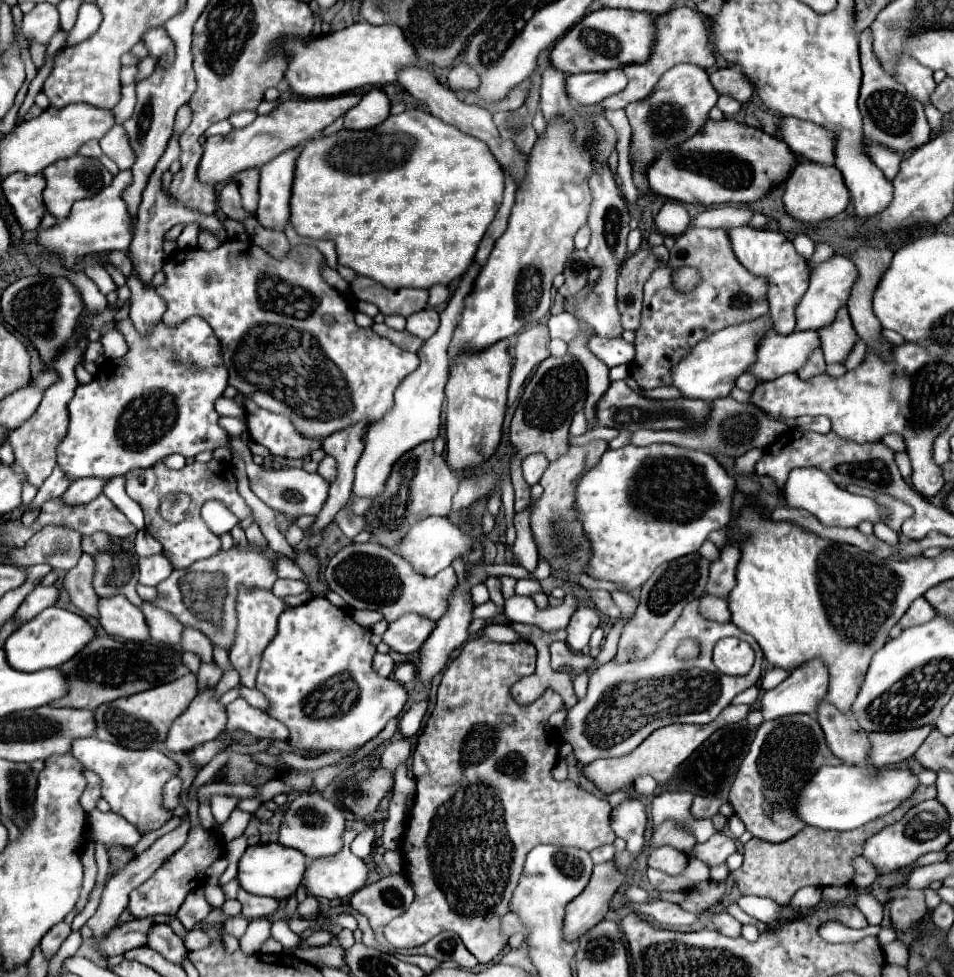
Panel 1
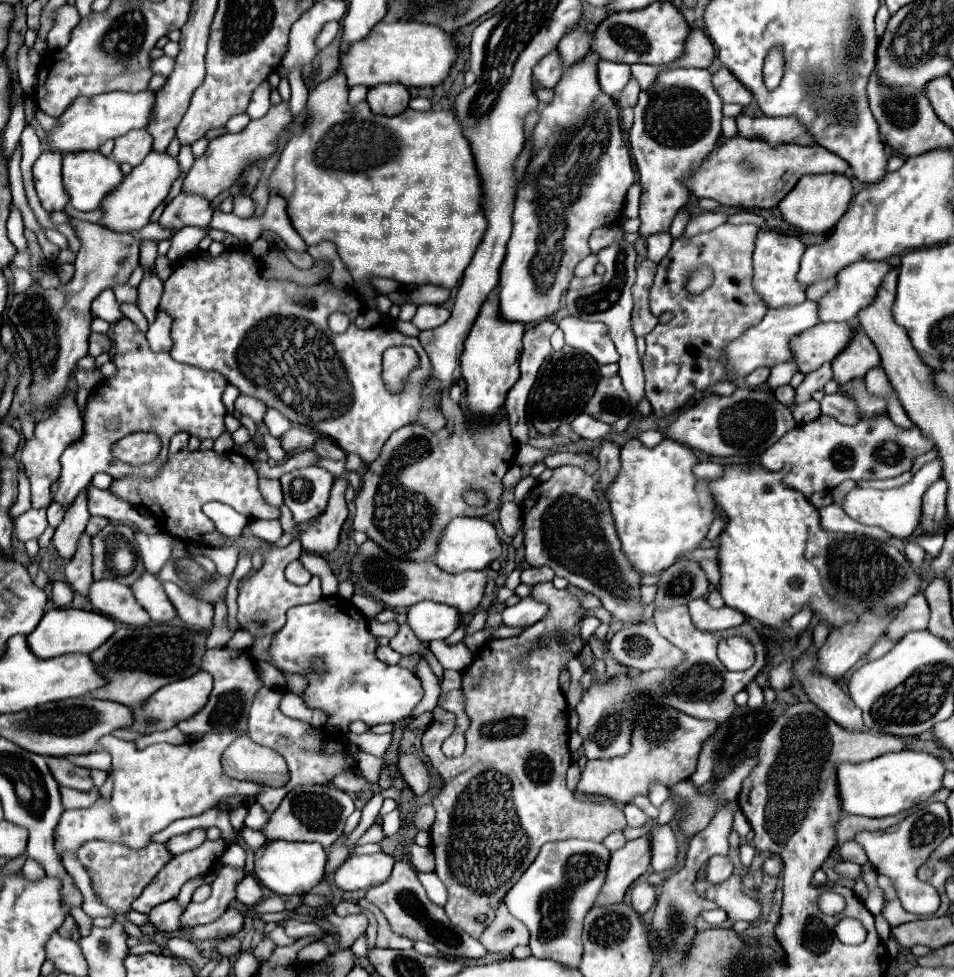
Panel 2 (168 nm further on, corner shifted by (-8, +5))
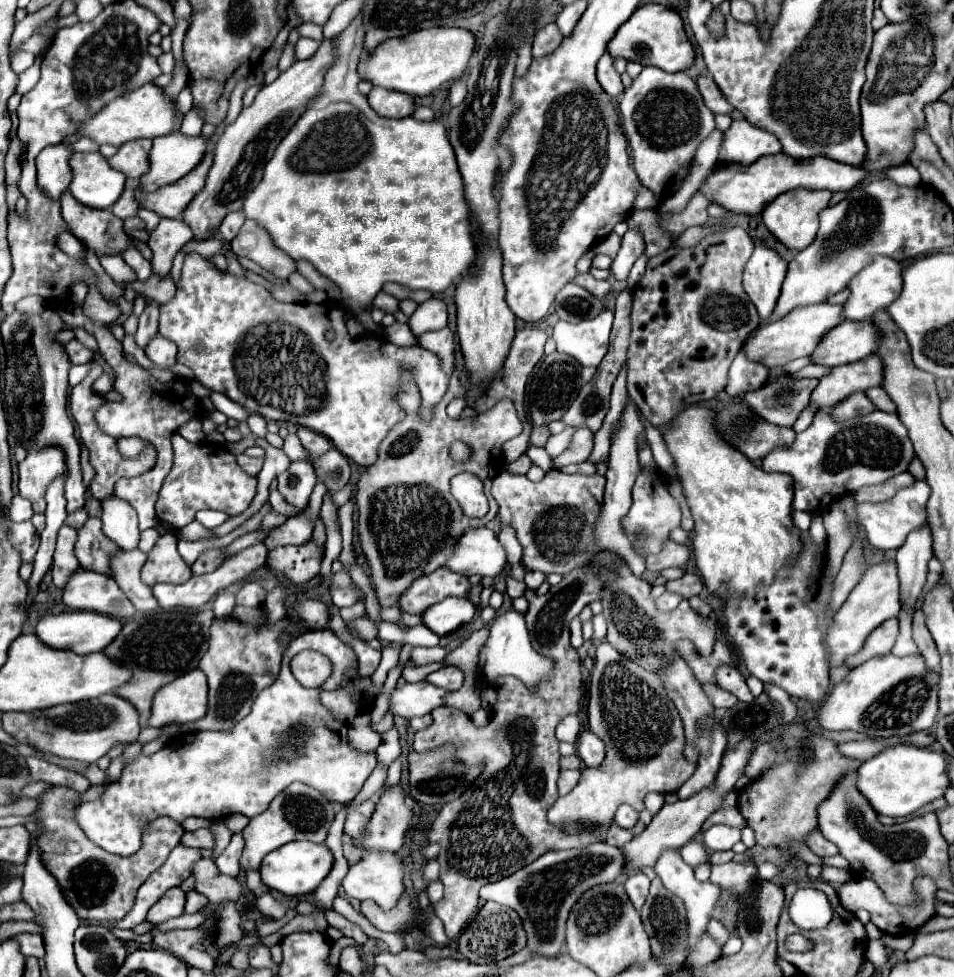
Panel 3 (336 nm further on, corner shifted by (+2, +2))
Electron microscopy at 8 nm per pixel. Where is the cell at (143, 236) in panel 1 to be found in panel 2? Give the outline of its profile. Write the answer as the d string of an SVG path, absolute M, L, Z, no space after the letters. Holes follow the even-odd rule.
M146 272L144 280L140 282L138 290L140 290L140 300L138 300L138 308L142 310L142 314L146 316L146 320L152 324L154 316L158 312L158 304L162 298L162 280L154 274L154 272Z

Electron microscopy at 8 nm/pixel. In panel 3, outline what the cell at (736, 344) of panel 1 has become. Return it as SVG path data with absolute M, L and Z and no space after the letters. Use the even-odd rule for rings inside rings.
M816 303L816 305L806 305L806 307L796 307L792 309L788 315L780 317L774 323L764 323L762 327L758 327L744 343L742 351L746 353L748 361L754 363L762 363L766 367L778 367L784 365L792 359L798 357L808 357L816 343L820 341L820 337L836 327L842 319L842 305L828 305L828 303Z

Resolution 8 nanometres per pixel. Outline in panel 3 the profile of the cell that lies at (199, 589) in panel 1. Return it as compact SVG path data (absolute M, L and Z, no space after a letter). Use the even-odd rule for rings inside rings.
M173 533L162 535L154 549L148 553L144 567L142 567L142 581L146 585L156 583L184 583L192 577L190 565L180 557L177 551L178 538Z

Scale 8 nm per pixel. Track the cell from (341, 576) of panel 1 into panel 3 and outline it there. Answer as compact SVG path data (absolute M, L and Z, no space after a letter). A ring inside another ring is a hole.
M446 567L436 569L430 575L414 579L414 583L400 595L400 609L420 615L426 607L444 601L446 597L468 597L470 581L460 573L452 573Z

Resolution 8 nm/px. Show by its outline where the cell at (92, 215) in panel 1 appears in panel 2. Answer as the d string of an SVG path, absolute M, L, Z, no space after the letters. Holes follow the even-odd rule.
M152 150L146 156L146 160L140 166L136 166L132 170L132 174L128 174L124 178L124 182L104 198L104 202L102 202L104 218L100 224L108 226L114 232L140 230L142 226L146 226L150 222L150 214L156 210L158 204L164 202L164 198L170 192L170 186L174 184L174 180L180 174L182 174L182 170L180 170L180 162L176 156L170 156L168 152L154 152Z

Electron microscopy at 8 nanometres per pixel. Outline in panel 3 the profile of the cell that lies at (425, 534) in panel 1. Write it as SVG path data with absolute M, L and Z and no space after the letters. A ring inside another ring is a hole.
M488 527L466 529L464 535L452 547L452 557L446 561L446 569L460 575L494 577L506 565L506 553L500 547L496 533Z

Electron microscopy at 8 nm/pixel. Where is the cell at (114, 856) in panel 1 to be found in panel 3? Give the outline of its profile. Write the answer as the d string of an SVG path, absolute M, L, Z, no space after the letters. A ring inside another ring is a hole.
M52 787L40 797L42 805L38 809L36 823L42 835L36 839L36 843L42 851L42 861L60 883L66 901L82 919L120 921L132 909L138 887L168 859L172 849L180 843L184 829L182 825L172 823L172 819L156 819L156 823L144 831L144 847L136 855L118 857L90 843L80 827L76 827L76 821L72 819L74 807L70 807L70 803L78 797L78 793L66 787Z

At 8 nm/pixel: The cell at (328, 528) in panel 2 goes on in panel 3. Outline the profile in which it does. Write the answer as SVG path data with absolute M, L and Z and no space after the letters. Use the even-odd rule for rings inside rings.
M310 539L304 545L286 545L268 551L268 565L282 571L292 583L306 583L320 573L324 549Z

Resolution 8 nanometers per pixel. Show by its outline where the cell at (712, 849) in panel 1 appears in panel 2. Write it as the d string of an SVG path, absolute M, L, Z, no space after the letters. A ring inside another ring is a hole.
M712 856L706 866L706 880L712 884L722 884L732 874L732 862L728 856Z

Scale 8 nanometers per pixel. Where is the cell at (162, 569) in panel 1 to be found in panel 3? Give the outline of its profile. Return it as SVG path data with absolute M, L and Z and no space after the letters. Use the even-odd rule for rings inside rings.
M112 495L102 503L102 523L104 535L110 537L118 547L132 551L138 549L138 519L136 511L128 507L126 501Z

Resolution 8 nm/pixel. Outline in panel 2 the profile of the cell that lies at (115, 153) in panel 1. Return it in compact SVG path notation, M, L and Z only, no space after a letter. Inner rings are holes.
M132 130L116 140L114 160L118 164L128 162L130 166L142 164L146 154L152 150L152 136L146 130Z

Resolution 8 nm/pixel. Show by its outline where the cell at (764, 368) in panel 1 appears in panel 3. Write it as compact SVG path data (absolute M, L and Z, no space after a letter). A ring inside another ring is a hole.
M870 319L866 321L842 321L832 327L816 345L810 355L814 365L836 367L860 361L878 349L878 331Z

